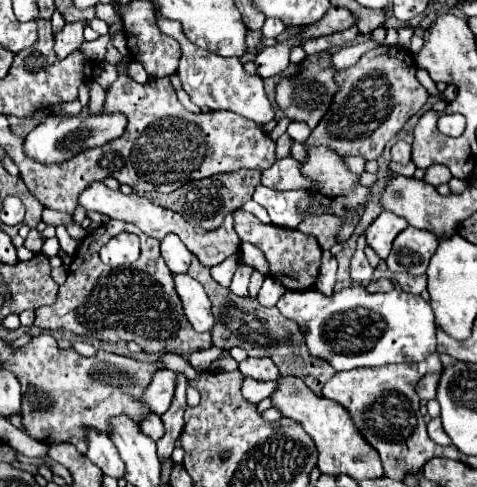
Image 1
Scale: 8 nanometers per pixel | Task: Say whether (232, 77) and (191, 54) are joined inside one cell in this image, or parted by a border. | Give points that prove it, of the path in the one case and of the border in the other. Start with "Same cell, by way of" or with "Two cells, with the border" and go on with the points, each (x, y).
Same cell, by way of (215, 69)

